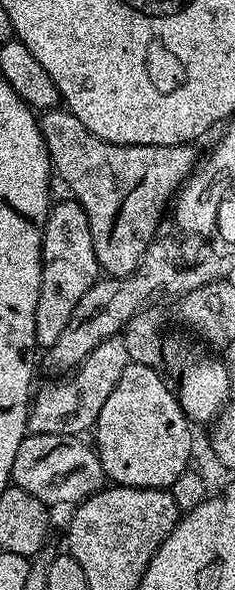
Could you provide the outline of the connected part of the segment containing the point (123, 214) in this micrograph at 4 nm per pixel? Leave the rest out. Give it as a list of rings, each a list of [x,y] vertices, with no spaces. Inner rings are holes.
[[[61,108],[45,110],[41,114],[38,126],[57,180],[59,177],[70,188],[69,196],[82,204],[84,215],[88,215],[88,227],[92,231],[92,243],[99,270],[106,277],[127,277],[137,269],[140,259],[150,248],[151,241],[155,240],[162,212],[165,209],[167,212],[168,202],[182,188],[186,178],[194,172],[200,161],[200,153],[198,157],[197,151],[194,150],[195,146],[190,143],[184,145],[108,143],[92,135],[92,131],[88,131],[88,127],[84,127],[84,123],[76,119],[76,115]]]

